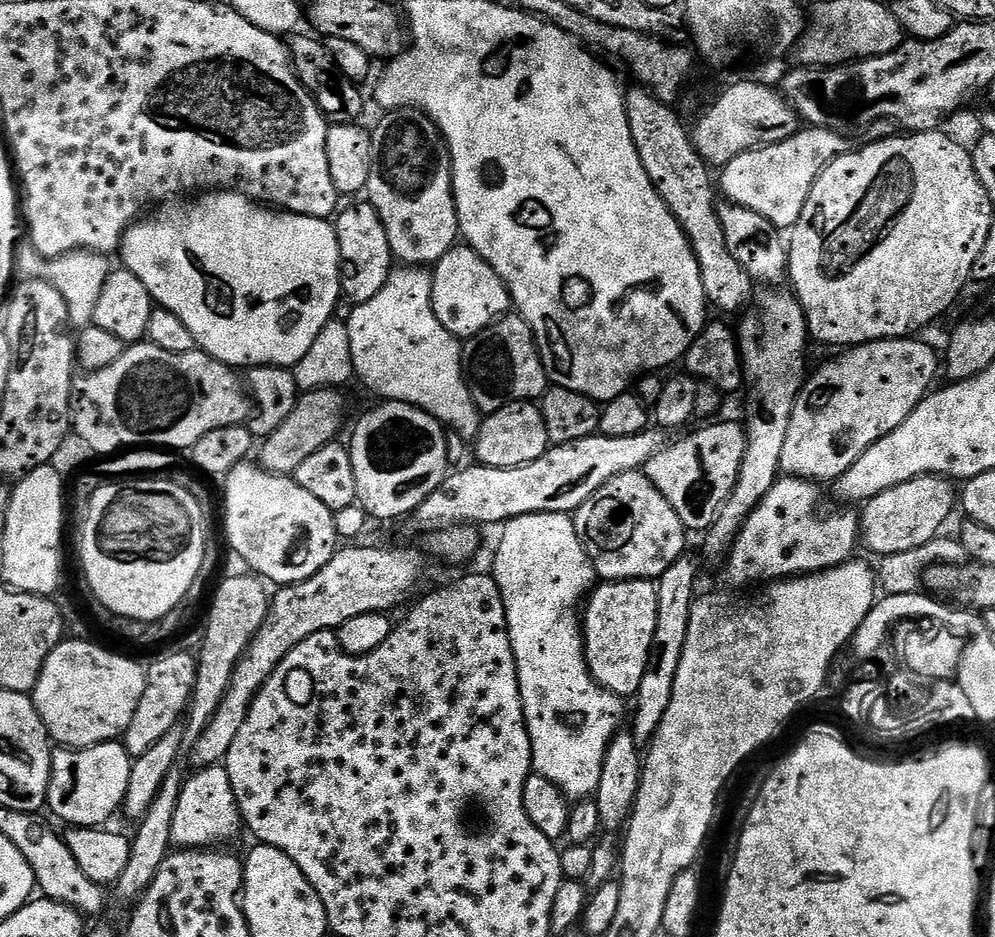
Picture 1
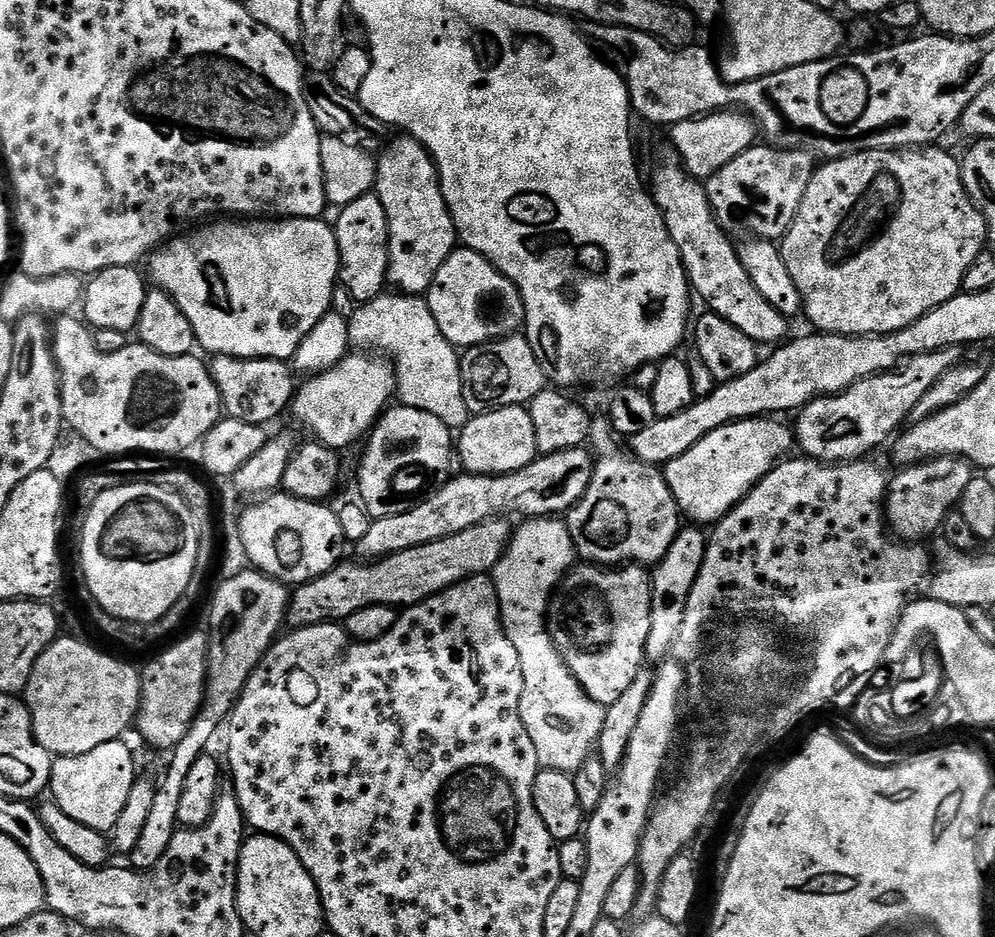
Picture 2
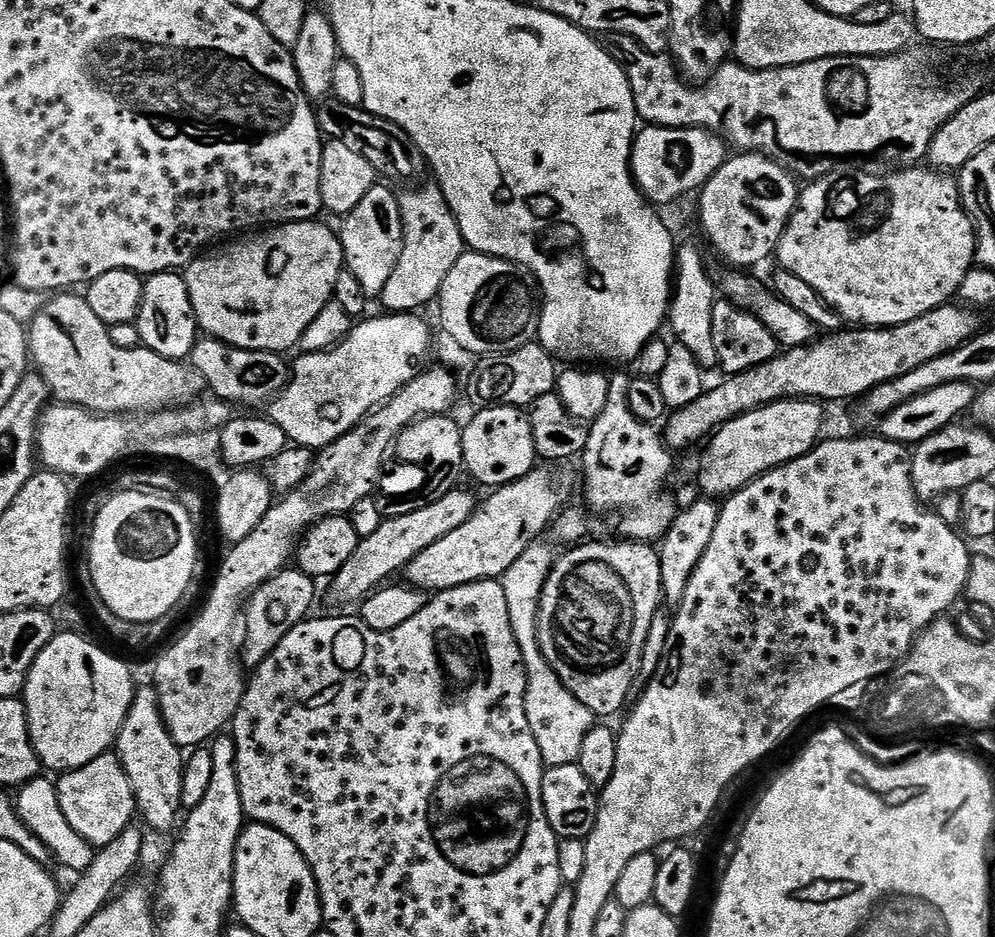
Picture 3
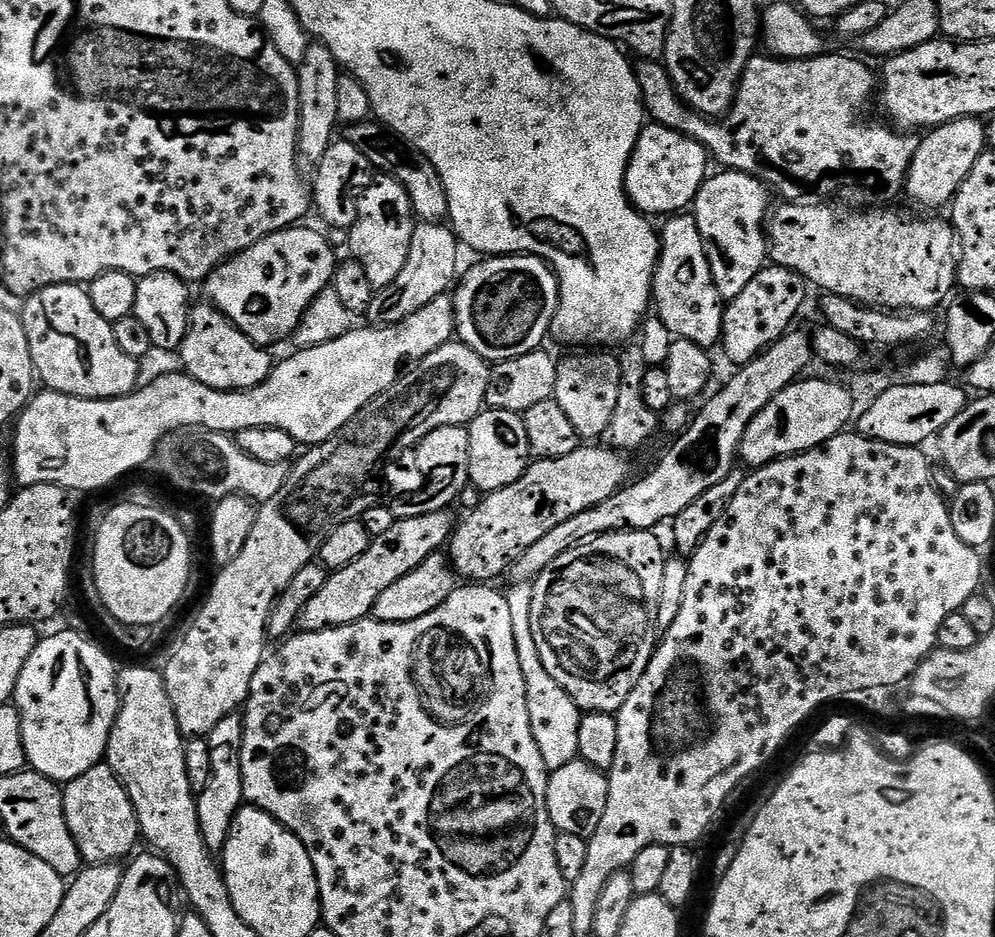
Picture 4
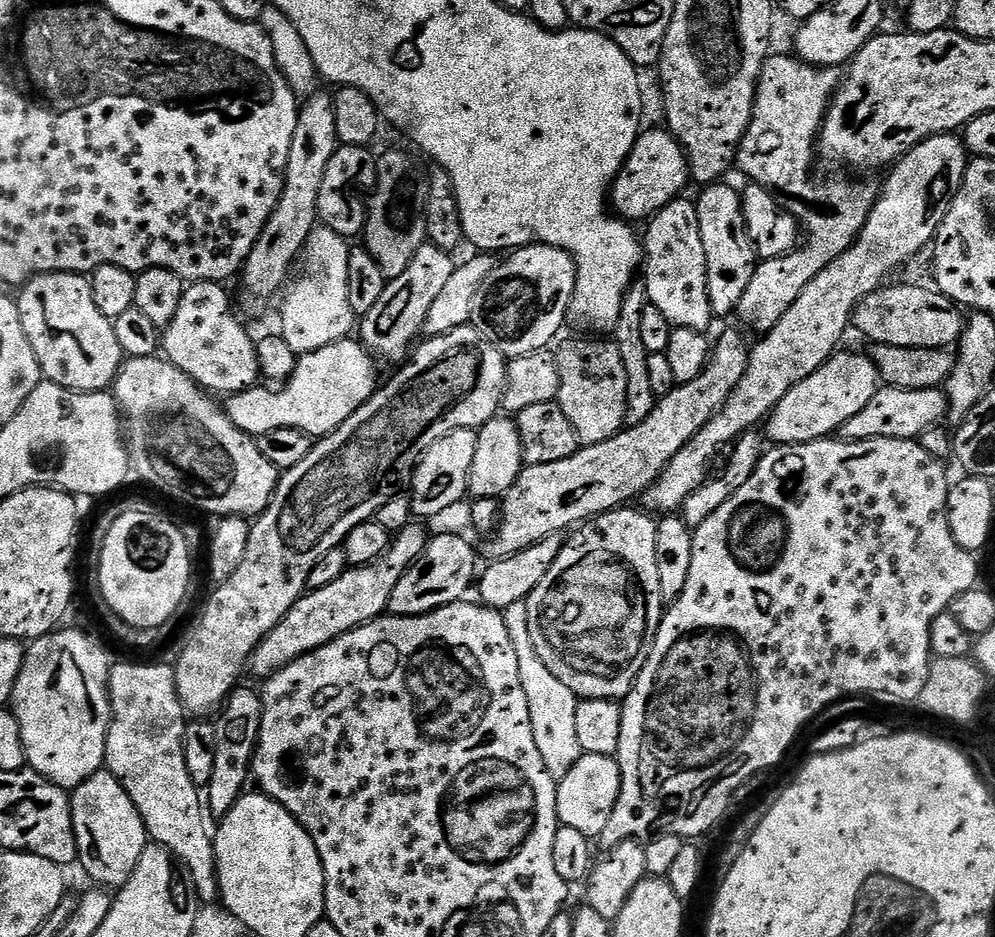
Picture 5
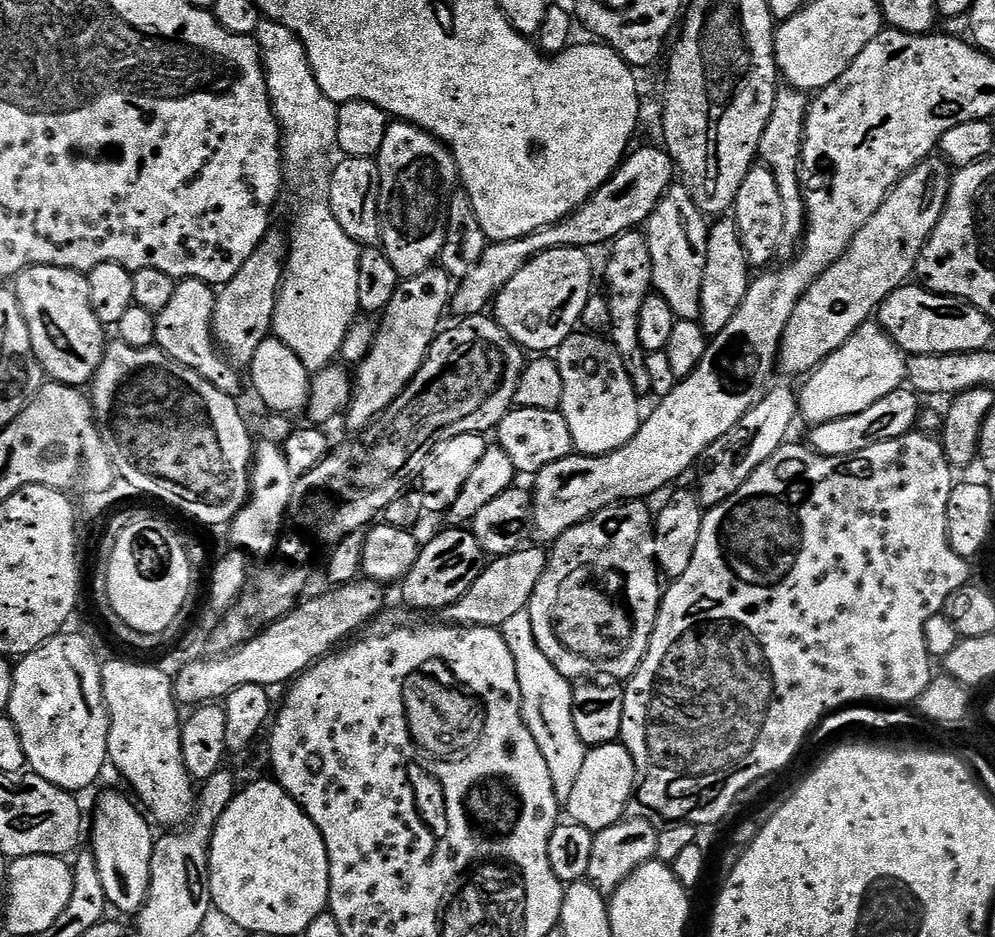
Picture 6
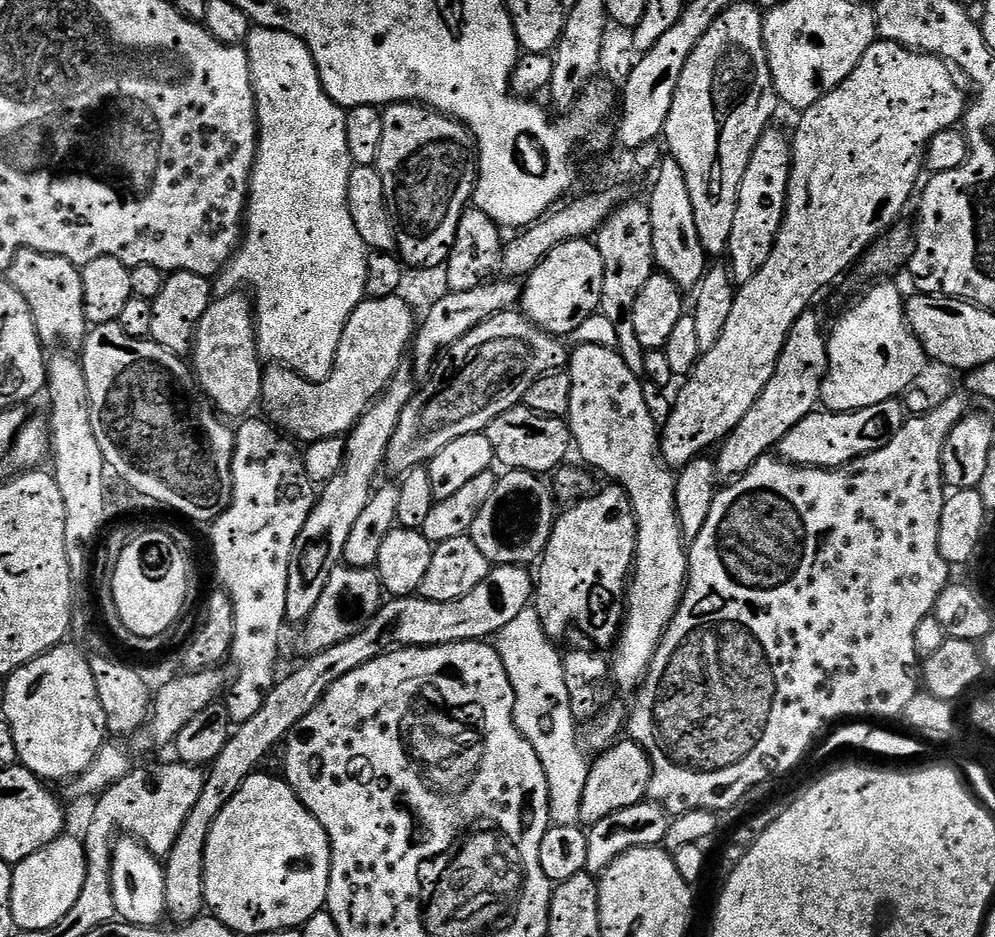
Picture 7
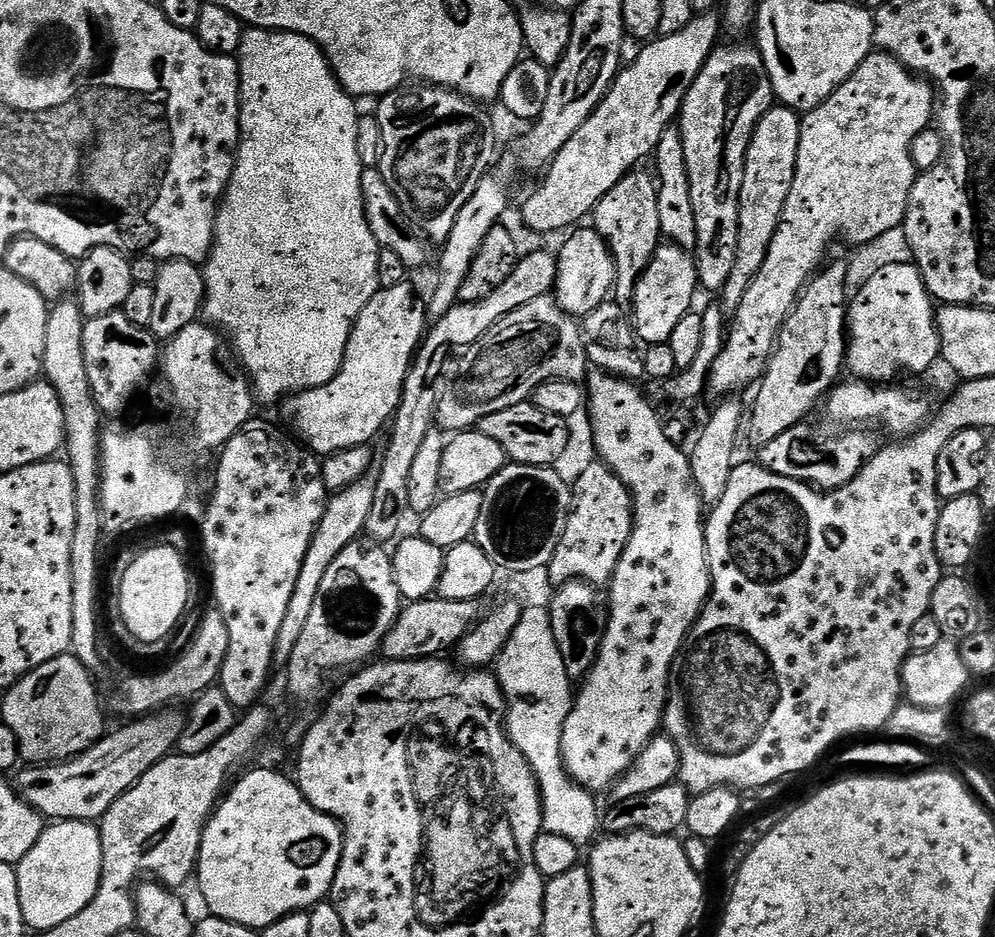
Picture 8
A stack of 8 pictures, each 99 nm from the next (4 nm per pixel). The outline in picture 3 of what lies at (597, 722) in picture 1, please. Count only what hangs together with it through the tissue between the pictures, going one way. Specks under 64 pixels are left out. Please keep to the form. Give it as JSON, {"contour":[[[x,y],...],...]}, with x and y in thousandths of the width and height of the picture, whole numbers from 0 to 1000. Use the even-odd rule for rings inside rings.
{"contour":[[[540,578],[534,581],[509,608],[505,617],[509,630],[509,651],[513,651],[513,668],[517,672],[517,681],[523,691],[527,703],[527,718],[531,720],[529,732],[529,766],[533,771],[533,779],[537,783],[537,792],[541,792],[541,800],[545,805],[551,820],[569,818],[582,812],[585,805],[585,791],[597,775],[595,760],[569,736],[569,732],[561,724],[561,719],[549,707],[543,697],[543,687],[539,683],[539,651],[543,632],[547,628],[551,615],[555,612],[557,592],[554,580]]]}

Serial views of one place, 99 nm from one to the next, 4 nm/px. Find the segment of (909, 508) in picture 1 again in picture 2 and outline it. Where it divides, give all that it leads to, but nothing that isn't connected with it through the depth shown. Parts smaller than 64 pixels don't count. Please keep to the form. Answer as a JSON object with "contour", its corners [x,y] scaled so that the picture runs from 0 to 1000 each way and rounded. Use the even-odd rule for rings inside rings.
{"contour":[[[939,487],[925,495],[906,498],[904,503],[892,518],[890,554],[893,565],[913,578],[928,577],[928,572],[935,571],[940,564],[942,567],[979,511],[979,496],[967,487]]]}

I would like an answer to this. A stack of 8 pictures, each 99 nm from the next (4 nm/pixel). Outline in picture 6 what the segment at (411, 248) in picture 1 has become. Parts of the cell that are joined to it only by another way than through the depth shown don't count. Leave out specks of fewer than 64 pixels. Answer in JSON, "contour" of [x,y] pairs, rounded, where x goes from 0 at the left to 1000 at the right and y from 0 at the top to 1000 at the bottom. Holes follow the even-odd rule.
{"contour":[[[433,284],[422,292],[416,292],[401,300],[390,326],[381,338],[381,340],[383,339],[382,351],[381,348],[377,351],[371,376],[367,378],[363,386],[357,390],[354,428],[351,429],[348,436],[352,456],[358,457],[357,459],[369,458],[378,445],[383,444],[394,432],[396,425],[400,425],[400,420],[404,420],[404,416],[414,407],[416,399],[420,399],[432,369],[438,364],[438,360],[443,353],[442,340],[445,339],[446,332],[448,334],[451,332],[455,311],[456,303],[449,288],[441,284]]]}

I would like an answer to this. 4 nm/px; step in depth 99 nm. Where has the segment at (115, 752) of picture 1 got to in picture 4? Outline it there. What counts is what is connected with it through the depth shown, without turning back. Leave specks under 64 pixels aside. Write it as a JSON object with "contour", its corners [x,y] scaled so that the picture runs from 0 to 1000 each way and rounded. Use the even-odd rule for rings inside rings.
{"contour":[[[108,814],[95,815],[93,820],[86,822],[86,826],[67,834],[63,838],[62,844],[64,846],[66,877],[70,882],[70,890],[74,890],[74,899],[78,903],[81,919],[85,923],[115,922],[124,919],[124,914],[130,912],[129,915],[132,915],[134,912],[133,904],[136,903],[137,896],[142,895],[141,878],[123,835],[117,829],[115,822],[109,819]]]}

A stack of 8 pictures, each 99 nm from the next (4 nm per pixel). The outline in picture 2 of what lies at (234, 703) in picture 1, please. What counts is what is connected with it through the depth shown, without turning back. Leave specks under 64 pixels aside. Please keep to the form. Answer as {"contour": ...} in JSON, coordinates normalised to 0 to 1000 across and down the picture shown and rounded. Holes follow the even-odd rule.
{"contour":[[[507,553],[489,555],[480,561],[472,561],[472,566],[464,566],[443,576],[428,578],[373,600],[343,600],[328,614],[301,624],[292,633],[288,665],[293,670],[307,670],[317,666],[346,664],[352,655],[356,655],[356,651],[381,645],[405,651],[415,645],[423,645],[428,638],[455,628],[474,615],[493,612],[515,574],[517,564],[511,557]]]}

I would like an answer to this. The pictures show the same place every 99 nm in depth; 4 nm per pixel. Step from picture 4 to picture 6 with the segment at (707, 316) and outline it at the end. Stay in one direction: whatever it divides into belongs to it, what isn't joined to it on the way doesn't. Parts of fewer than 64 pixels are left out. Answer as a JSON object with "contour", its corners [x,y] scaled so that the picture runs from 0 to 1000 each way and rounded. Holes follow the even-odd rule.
{"contour":[[[676,195],[651,232],[649,251],[655,281],[658,315],[669,318],[680,342],[703,343],[706,327],[706,292],[710,292],[710,263],[714,239],[686,195]]]}

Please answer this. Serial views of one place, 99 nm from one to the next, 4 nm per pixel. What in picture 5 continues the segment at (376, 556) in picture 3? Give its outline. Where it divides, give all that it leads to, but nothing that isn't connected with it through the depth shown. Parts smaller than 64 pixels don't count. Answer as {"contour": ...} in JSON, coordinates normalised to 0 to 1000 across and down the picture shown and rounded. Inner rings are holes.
{"contour":[[[411,557],[403,568],[397,569],[393,573],[389,587],[376,600],[351,605],[343,615],[336,617],[336,621],[332,621],[332,625],[307,631],[302,641],[287,655],[287,660],[283,664],[279,664],[279,668],[275,668],[275,672],[271,672],[267,677],[267,681],[263,681],[260,689],[253,695],[251,717],[261,721],[260,724],[274,721],[279,715],[291,711],[291,707],[295,707],[302,700],[312,698],[316,694],[328,689],[336,681],[387,656],[390,653],[392,634],[396,630],[396,625],[400,625],[404,613],[408,613],[410,605],[422,594],[424,587],[431,578],[431,569],[426,569],[418,559],[421,558]]]}

